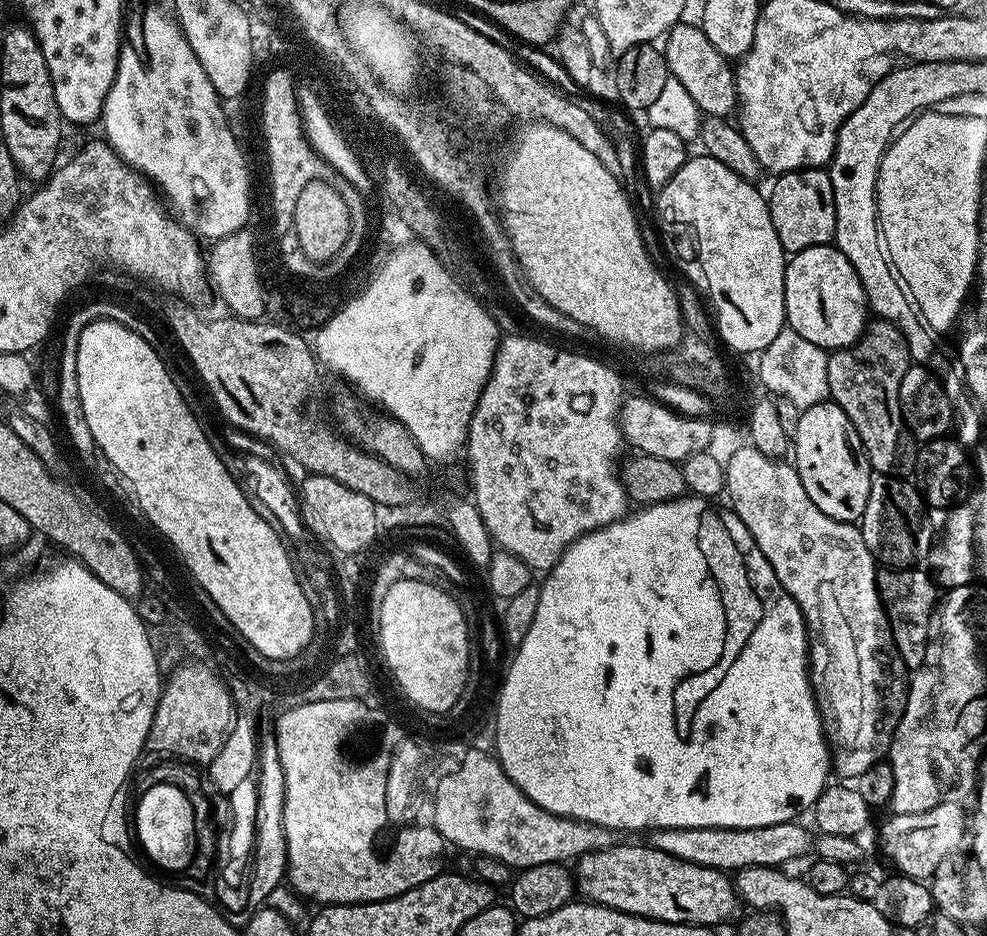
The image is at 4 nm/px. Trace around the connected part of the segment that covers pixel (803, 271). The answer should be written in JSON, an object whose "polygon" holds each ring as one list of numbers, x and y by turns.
{"polygon":[[832,244,810,246,795,253,787,261,784,270,784,315,789,329,822,349,849,348,859,340,870,316,868,299,854,266,850,266,850,258,846,258,846,254,842,254,840,248]]}

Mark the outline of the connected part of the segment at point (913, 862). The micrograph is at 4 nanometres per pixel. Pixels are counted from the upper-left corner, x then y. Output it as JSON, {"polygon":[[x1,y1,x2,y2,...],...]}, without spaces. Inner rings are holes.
{"polygon":[[960,804,934,806,922,814,892,814,880,828,880,848,893,864,897,873,911,876,913,880,930,878,938,862,957,851,966,840,966,816]]}

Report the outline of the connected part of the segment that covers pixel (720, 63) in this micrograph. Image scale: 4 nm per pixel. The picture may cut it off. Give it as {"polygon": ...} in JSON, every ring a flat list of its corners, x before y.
{"polygon":[[681,22,673,26,663,37,662,55,669,77,686,86,686,94,694,98,694,102,705,117,728,118,737,111,736,77,733,65,726,62,724,56,715,49,714,43,706,38,706,34,695,23]]}

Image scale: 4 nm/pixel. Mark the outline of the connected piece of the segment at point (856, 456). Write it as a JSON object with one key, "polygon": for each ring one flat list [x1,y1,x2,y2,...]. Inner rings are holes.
{"polygon":[[823,402,801,411,798,418,798,430,794,433,794,467,802,486,806,486,806,494,810,494,810,502,835,520,859,521,860,515,866,510,866,498,870,498,870,482,873,478,872,467,868,465,868,455,864,452,862,442,858,438,858,430,846,418,846,410,831,402]]}

